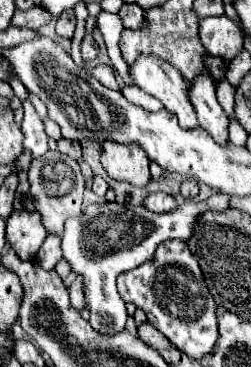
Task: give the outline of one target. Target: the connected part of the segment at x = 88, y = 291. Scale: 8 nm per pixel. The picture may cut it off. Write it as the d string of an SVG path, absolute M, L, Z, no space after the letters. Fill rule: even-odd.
M210 195L204 201L182 201L168 213L152 213L146 207L120 205L120 203L90 203L78 217L72 217L64 225L62 233L62 257L70 263L72 273L82 277L84 303L90 311L90 325L100 335L116 335L124 331L128 313L124 299L116 289L116 277L130 271L144 261L152 259L152 251L168 239L188 241L194 233L194 225L204 213L224 213L230 209L228 195Z

